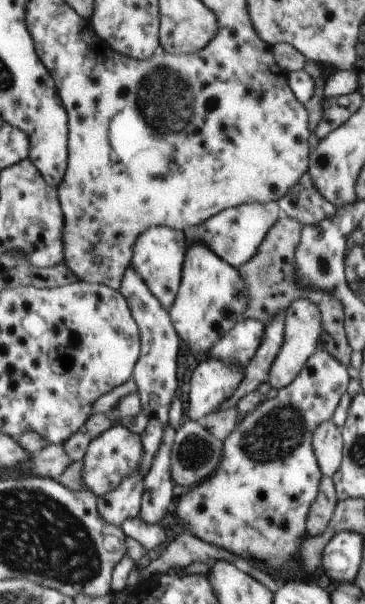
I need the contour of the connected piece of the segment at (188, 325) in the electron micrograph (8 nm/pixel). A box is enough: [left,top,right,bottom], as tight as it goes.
[168,242,249,363]

